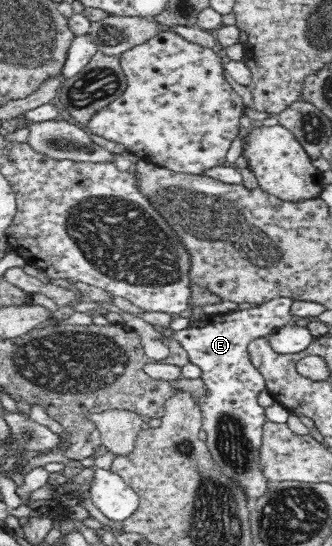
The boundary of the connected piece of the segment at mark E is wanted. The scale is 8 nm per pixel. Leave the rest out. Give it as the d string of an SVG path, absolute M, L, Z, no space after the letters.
M289 297L274 298L248 310L203 317L188 328L175 332L174 336L186 351L190 363L202 370L201 379L209 389L207 396L198 398L208 450L221 472L242 486L250 504L267 490L269 482L259 469L261 428L267 418L265 409L257 403L257 395L266 389L266 381L253 366L248 345L289 326L293 316L291 305Z

